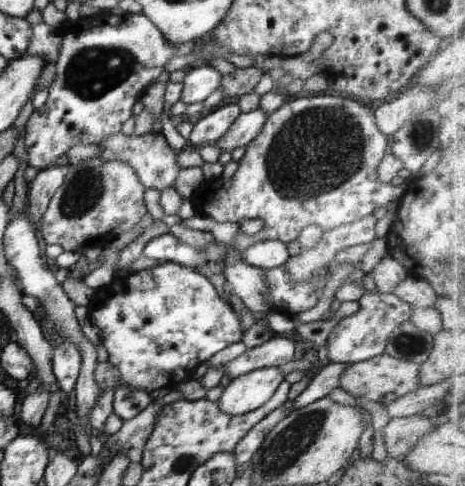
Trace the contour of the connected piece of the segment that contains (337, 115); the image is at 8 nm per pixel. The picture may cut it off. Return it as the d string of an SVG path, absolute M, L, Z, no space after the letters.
M330 92L288 98L269 116L254 141L245 146L246 153L242 155L239 168L230 179L223 180L220 177L217 182L206 179L194 190L189 198L194 203L196 215L211 217L218 223L236 223L242 218L265 223L254 235L246 235L241 231L235 234L235 251L244 251L264 240L278 240L285 244L297 241L301 231L313 223L328 231L333 227L354 223L365 215L372 217L376 209L387 207L390 201L399 200L406 188L405 185L394 186L379 179L378 166L386 156L390 139L378 129L373 110L367 104L362 105L359 100Z

